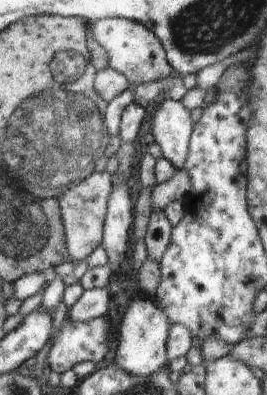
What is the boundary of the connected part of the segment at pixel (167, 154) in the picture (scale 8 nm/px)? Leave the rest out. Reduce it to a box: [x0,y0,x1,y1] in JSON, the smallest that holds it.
[151,100,191,170]

